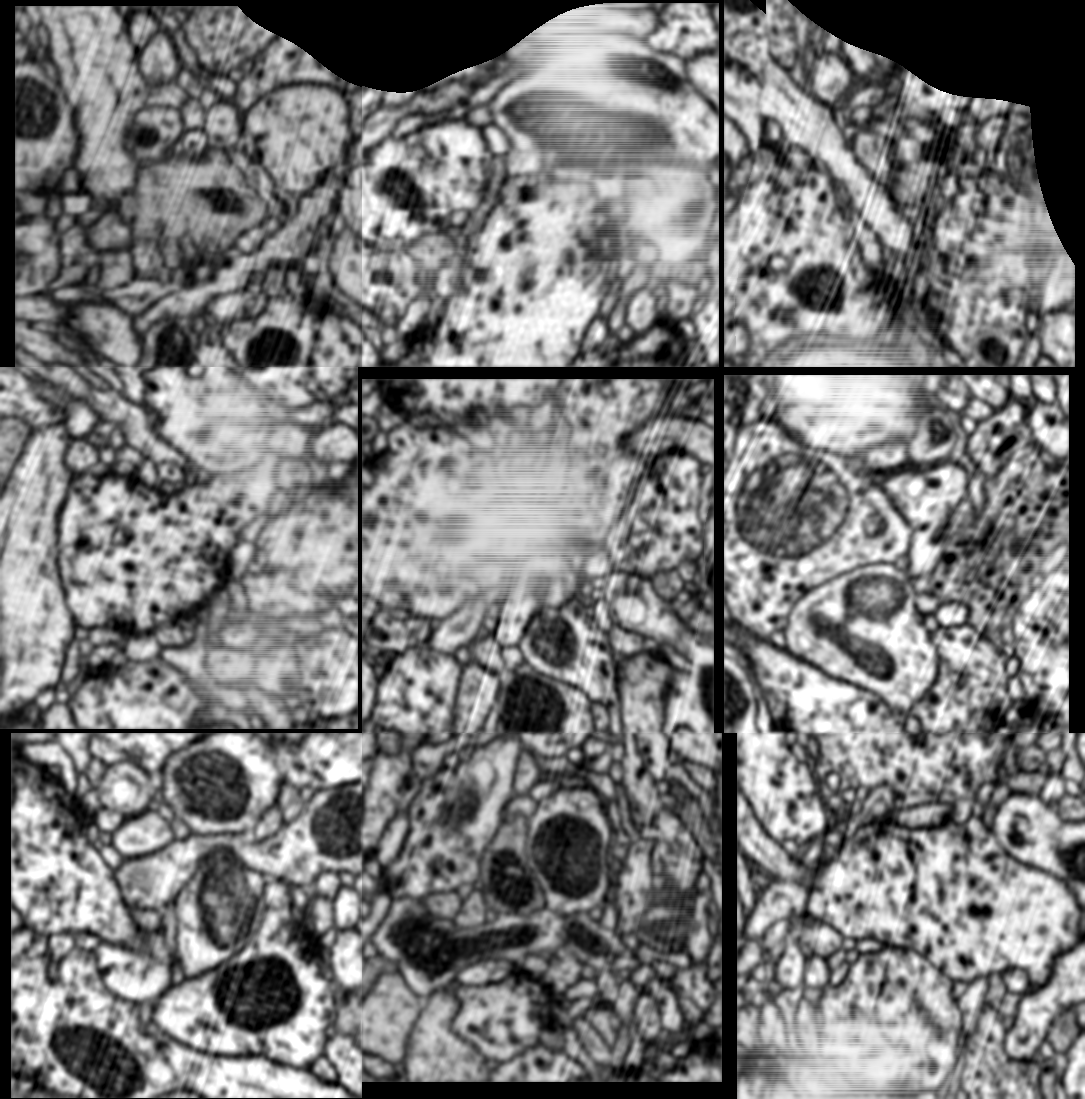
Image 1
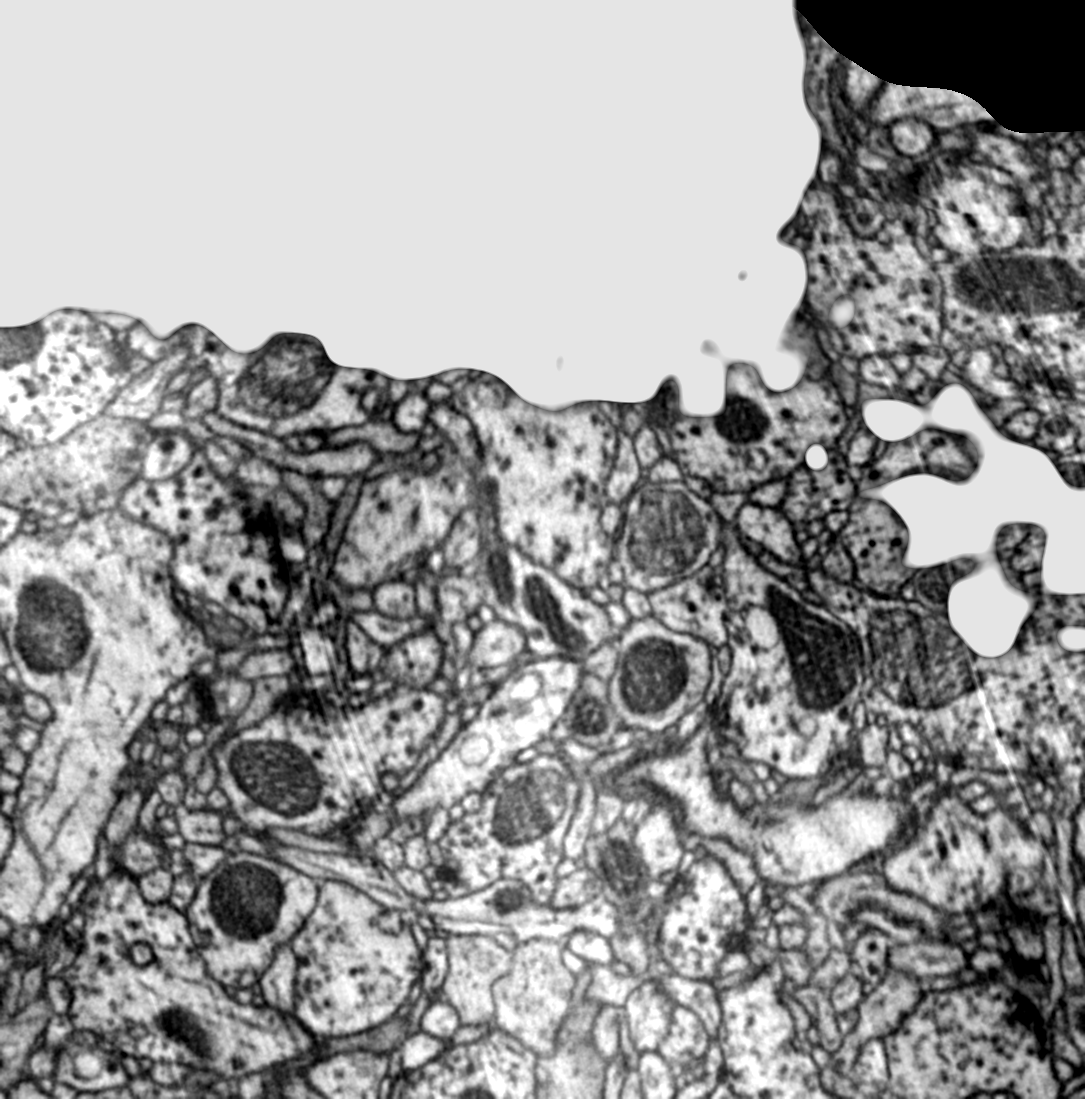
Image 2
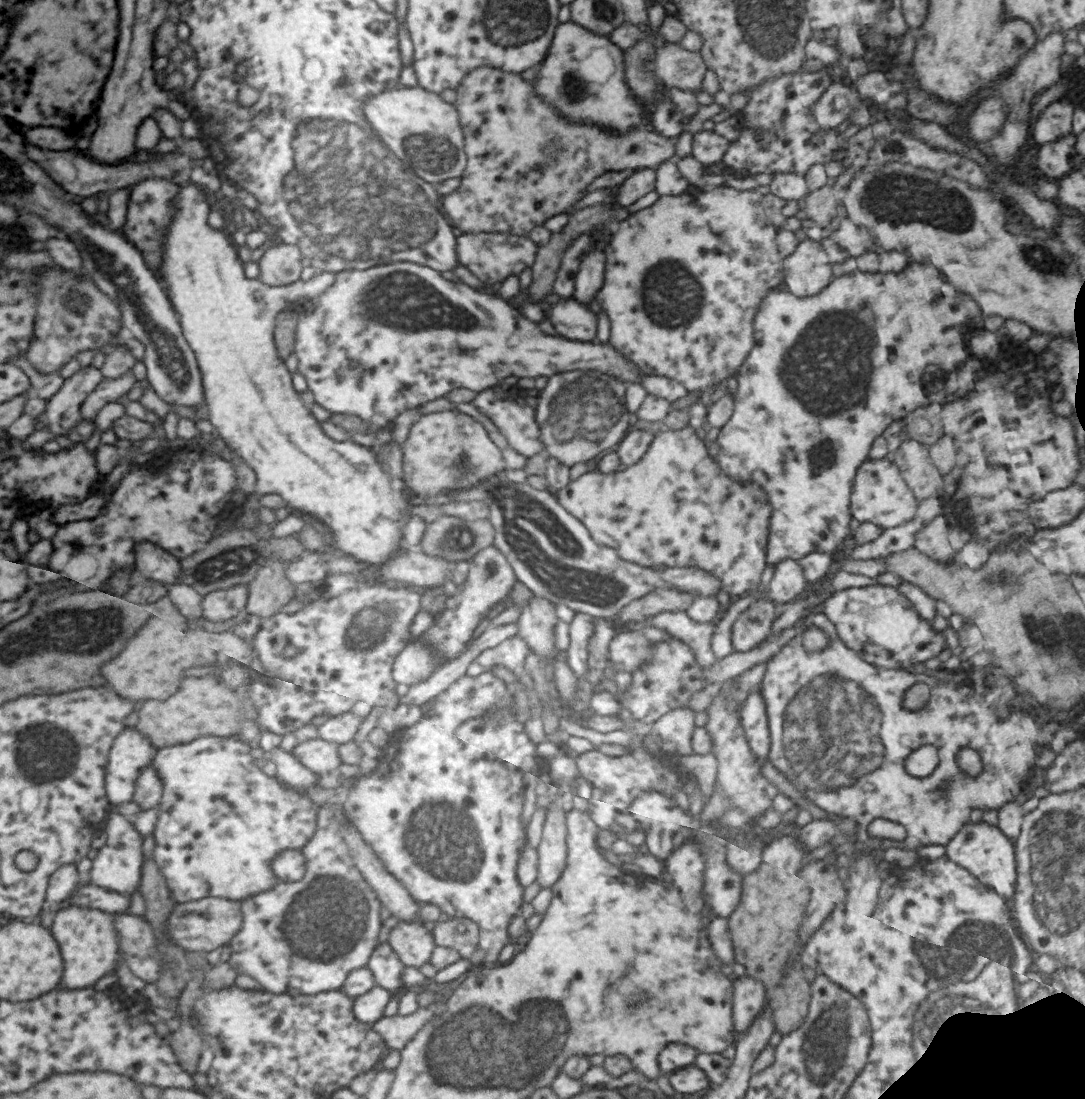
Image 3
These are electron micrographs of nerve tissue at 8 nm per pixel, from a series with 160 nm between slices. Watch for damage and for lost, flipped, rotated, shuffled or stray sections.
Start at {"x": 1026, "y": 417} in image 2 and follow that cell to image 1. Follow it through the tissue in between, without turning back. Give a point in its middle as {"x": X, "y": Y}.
{"x": 886, "y": 457}

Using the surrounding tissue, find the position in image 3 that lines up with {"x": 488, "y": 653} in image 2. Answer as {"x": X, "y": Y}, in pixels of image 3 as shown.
{"x": 535, "y": 609}

